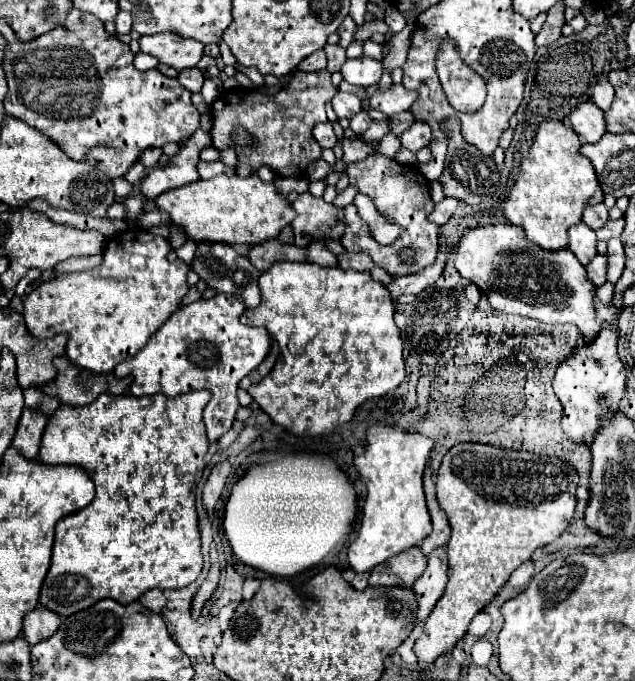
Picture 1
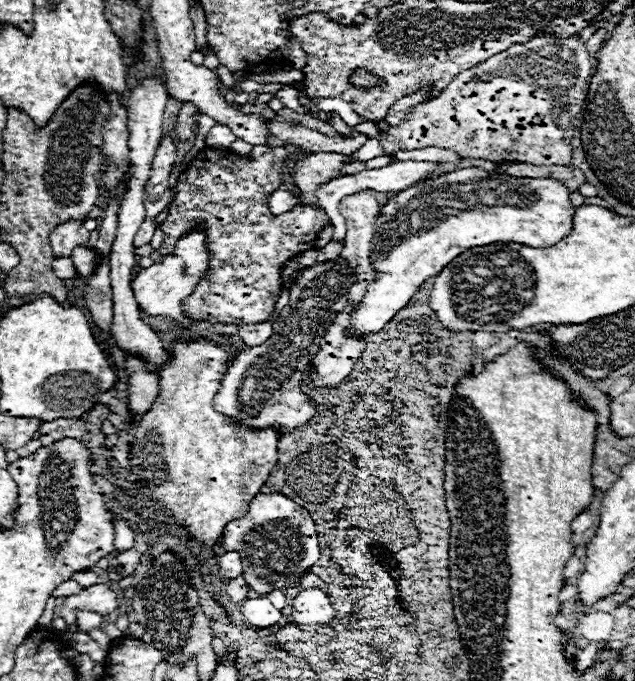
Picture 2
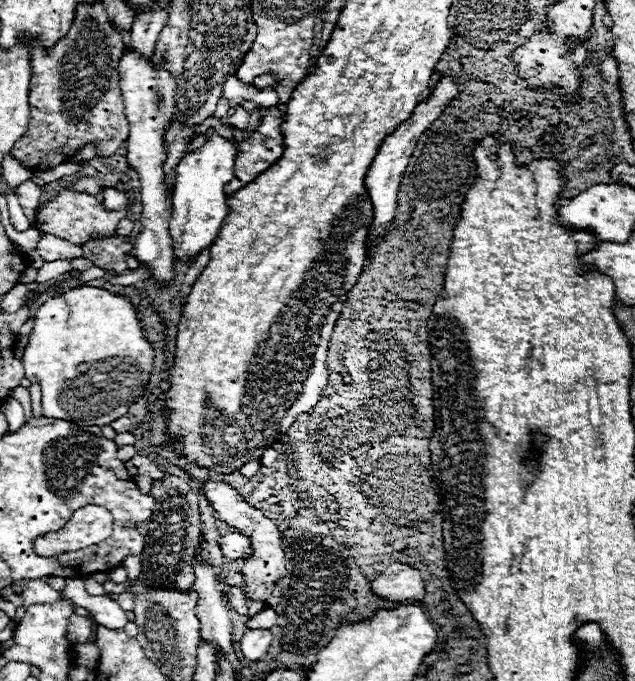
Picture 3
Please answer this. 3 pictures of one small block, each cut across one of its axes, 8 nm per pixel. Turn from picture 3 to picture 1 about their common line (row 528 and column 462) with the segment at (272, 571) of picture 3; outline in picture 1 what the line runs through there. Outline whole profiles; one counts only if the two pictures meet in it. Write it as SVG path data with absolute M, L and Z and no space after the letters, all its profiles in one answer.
M500 222L468 230L456 246L454 264L460 276L474 282L498 312L536 318L546 324L572 322L584 344L596 340L602 330L594 312L596 286L588 280L586 268L568 248L550 252L532 244L520 226Z

